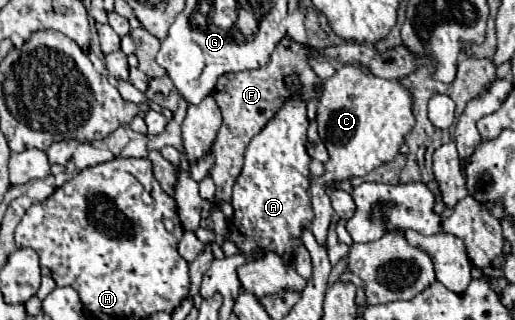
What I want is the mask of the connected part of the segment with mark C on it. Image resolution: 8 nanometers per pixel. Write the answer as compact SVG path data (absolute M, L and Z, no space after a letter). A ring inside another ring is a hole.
M337 65L335 75L323 83L317 105L317 123L319 137L329 151L329 161L325 163L323 175L315 177L311 183L311 207L315 215L311 233L319 245L325 245L333 215L327 187L333 181L365 177L375 167L397 157L399 147L415 125L413 95L401 81L381 79L363 65Z

